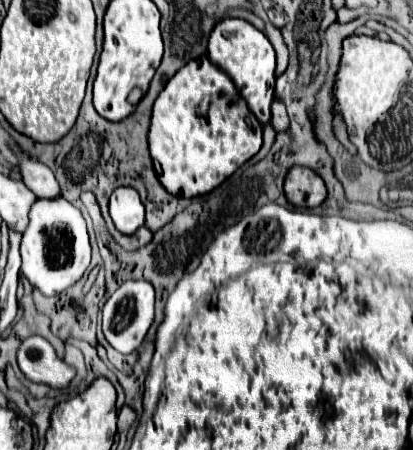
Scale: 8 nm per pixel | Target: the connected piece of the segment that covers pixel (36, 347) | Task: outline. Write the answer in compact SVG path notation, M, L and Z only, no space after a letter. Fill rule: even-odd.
M29 336L21 342L17 364L25 378L31 382L45 382L53 388L65 388L75 376L75 370L57 358L53 346L41 336Z

